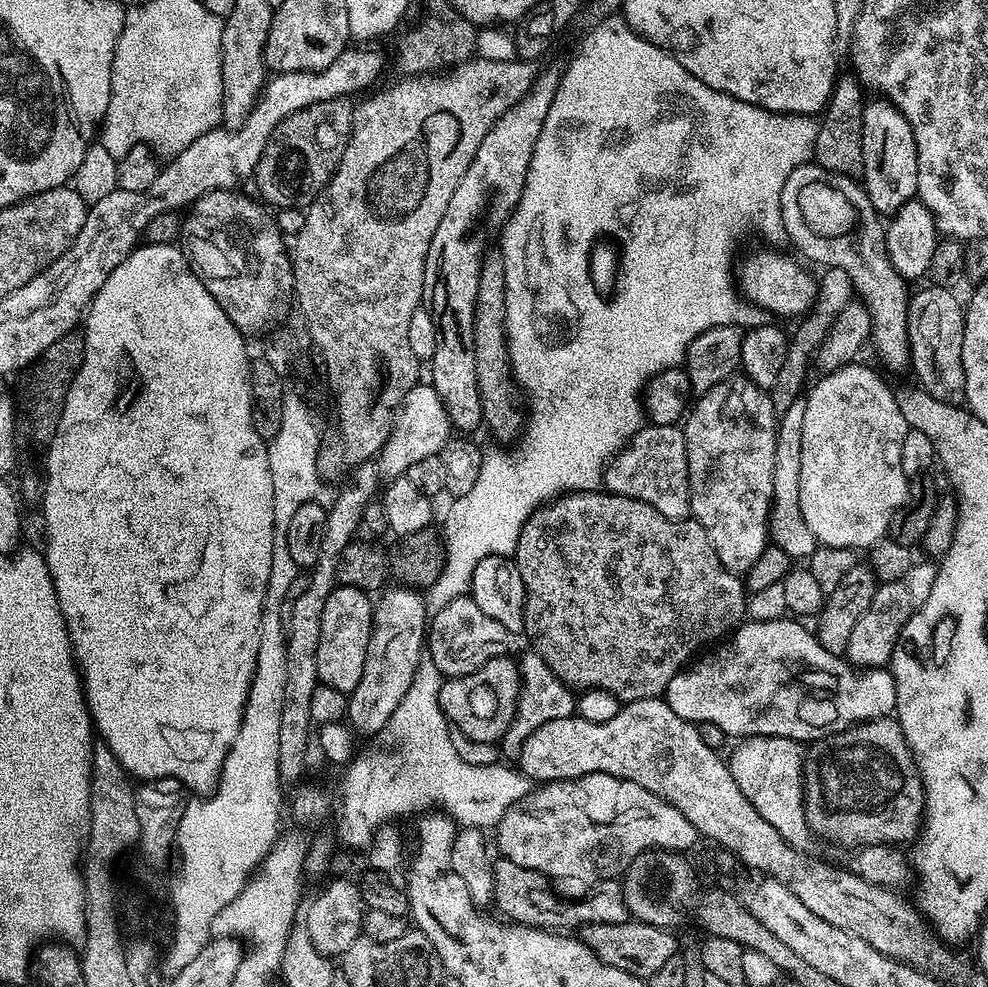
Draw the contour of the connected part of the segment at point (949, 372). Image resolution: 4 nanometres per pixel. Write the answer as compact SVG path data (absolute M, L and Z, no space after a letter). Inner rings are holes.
M927 286L913 295L908 312L908 332L912 335L911 369L916 370L919 387L947 404L963 405L967 394L964 373L963 338L965 305L950 288Z

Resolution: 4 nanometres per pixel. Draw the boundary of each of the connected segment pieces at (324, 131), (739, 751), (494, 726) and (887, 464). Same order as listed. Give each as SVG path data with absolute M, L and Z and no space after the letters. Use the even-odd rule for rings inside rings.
M348 98L318 102L290 114L290 118L276 127L254 173L254 181L269 205L276 204L277 209L307 209L313 204L320 191L328 185L328 179L335 174L346 150L353 107L353 101Z
M750 736L739 741L740 744L727 757L726 763L738 790L782 834L785 838L805 835L804 822L804 752L799 740L781 736Z
M511 655L490 658L478 670L474 670L465 676L454 676L445 679L440 685L440 705L444 711L449 725L462 730L468 738L474 738L474 742L490 742L496 744L503 741L509 726L516 718L516 707L520 702L520 665Z
M853 362L838 370L821 375L820 381L816 385L813 383L806 392L806 414L803 419L802 433L801 514L811 534L816 537L817 545L825 548L838 546L839 548L855 548L857 550L865 548L868 550L881 543L888 536L888 527L894 518L894 514L903 506L904 499L908 497L910 478L903 470L904 441L908 439L908 423L906 418L902 418L902 410L898 410L896 392L893 389L888 389L887 382L874 369L867 368L866 365L860 363Z

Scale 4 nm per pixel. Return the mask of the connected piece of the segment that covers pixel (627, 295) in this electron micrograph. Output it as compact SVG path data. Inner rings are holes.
M619 15L609 16L608 19L599 21L595 27L596 29L581 42L580 49L577 50L576 57L569 62L568 68L566 64L566 67L563 69L560 77L560 85L558 86L558 94L554 94L554 102L550 102L550 114L546 114L546 122L542 126L542 134L538 134L536 145L534 146L534 154L528 163L528 173L526 174L526 182L524 183L524 189L522 190L522 198L518 202L516 209L512 211L511 216L508 217L506 223L503 225L502 233L504 232L504 241L499 241L498 244L500 251L504 254L504 265L506 266L506 330L508 331L508 358L512 366L513 377L517 385L522 389L527 403L529 400L529 402L536 407L536 416L529 415L527 417L526 427L519 437L518 443L520 442L520 445L518 445L517 448L512 448L509 452L485 451L483 453L484 461L482 462L480 473L478 474L478 482L474 482L474 487L472 487L467 494L457 496L451 501L452 505L448 508L448 517L444 520L444 528L442 527L444 569L438 578L438 582L434 582L432 587L427 589L426 592L427 607L432 610L440 609L442 606L449 604L454 598L465 595L472 587L472 575L474 574L474 570L484 558L487 556L511 557L516 551L516 543L522 534L524 524L527 523L536 509L544 507L545 504L569 492L595 492L604 484L604 472L605 469L608 468L610 461L625 447L625 445L627 445L628 441L640 431L642 425L645 423L646 411L645 405L642 403L642 393L647 388L649 380L654 379L662 370L681 367L681 365L685 363L689 346L696 338L698 338L698 334L702 334L706 330L710 330L719 324L755 326L765 319L766 313L764 309L757 308L755 304L745 299L738 291L738 284L734 279L734 268L732 272L732 255L736 252L736 240L742 239L751 228L756 232L760 232L762 239L769 240L769 242L772 243L769 245L776 246L776 243L778 243L779 240L782 240L782 237L784 236L784 223L782 222L782 210L780 209L782 186L786 186L786 178L790 178L790 174L795 168L801 168L803 164L807 164L813 159L816 151L816 135L818 134L820 125L811 115L771 112L766 108L759 108L750 102L744 102L738 98L734 98L730 94L719 92L710 86L706 86L706 82L694 78L694 74L690 74L690 70L686 70L686 66L679 64L679 62L677 62L666 50L654 46L651 42L644 39L643 36L639 36L637 32L632 31L631 26ZM600 228L612 228L612 232L636 232L636 256L632 256L632 276L628 276L628 280L624 280L624 292L620 292L620 300L616 300L616 296L618 296L618 290L620 290L620 288L618 288L618 286L620 286L620 284L618 284L620 278L626 278L626 274L624 274L624 260L614 260L614 264L610 264L610 260L608 260L608 270L606 270L606 272L608 272L608 276L612 276L612 280L614 280L614 282L608 282L608 286L612 286L612 288L606 288L606 282L602 282L602 276L598 276L598 270L600 270L600 264L602 264L602 262L600 262L600 260L602 260L602 252L604 252L606 248L610 248L610 250L614 252L614 258L618 258L622 240L608 240L606 246L600 248L600 250L596 252L596 258L586 256L586 272L588 272L588 274L584 276L584 252L588 252L588 240L592 240L592 232L600 232Z

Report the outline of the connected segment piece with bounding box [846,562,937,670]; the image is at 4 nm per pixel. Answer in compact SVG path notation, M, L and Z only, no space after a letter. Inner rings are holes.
M924 562L928 564L913 563L900 578L894 578L893 581L886 581L877 587L874 598L870 602L870 606L866 610L866 614L862 614L858 618L858 622L854 625L854 631L850 633L850 642L846 659L849 664L860 670L873 670L875 668L884 668L891 665L892 655L896 649L896 643L900 640L900 632L906 626L906 622L920 609L922 602L926 602L926 598L930 598L930 590L934 586L936 578L937 565L932 562Z

